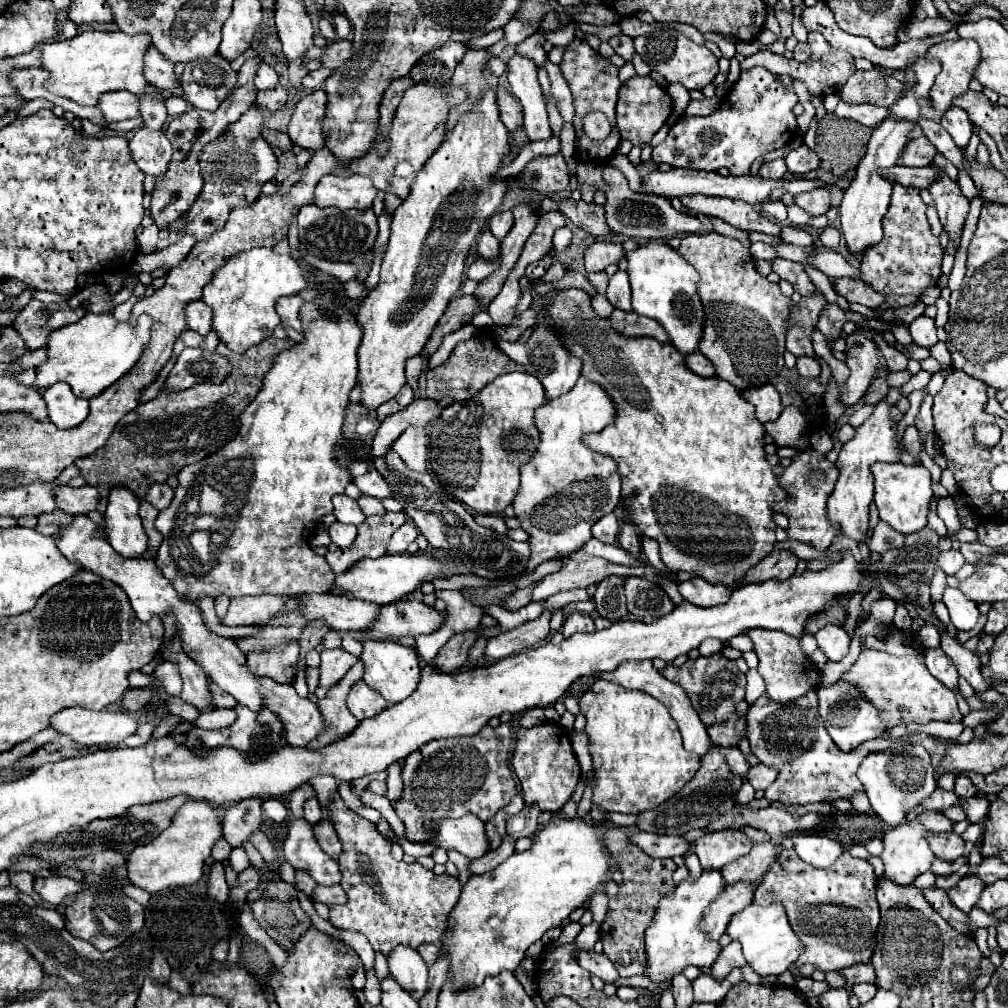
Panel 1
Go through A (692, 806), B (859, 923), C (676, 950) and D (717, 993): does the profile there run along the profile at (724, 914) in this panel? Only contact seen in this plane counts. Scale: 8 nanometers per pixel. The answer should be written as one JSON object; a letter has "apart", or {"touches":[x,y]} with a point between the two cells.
{"A":"apart","B":{"touches":[753,893]},"C":{"touches":[703,917]},"D":"apart"}

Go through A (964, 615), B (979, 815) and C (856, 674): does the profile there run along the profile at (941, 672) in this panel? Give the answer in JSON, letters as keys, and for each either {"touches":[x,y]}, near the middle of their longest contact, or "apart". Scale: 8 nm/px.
{"A":"apart","B":"apart","C":{"touches":[936,677]}}

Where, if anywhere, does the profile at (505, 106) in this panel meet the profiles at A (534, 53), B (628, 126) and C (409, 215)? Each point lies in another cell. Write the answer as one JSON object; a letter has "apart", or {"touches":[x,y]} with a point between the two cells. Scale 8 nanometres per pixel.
{"A":"apart","B":"apart","C":{"touches":[499,112]}}

